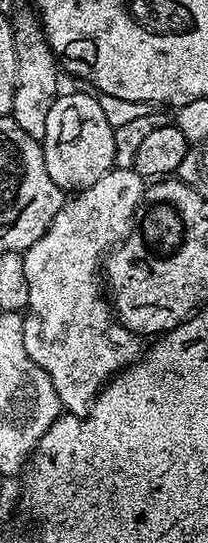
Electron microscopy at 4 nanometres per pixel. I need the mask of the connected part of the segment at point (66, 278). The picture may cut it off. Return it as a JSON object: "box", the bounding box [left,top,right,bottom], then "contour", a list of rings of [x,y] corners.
{"box":[23,167,145,417],"contour":[[[131,167],[110,169],[101,175],[101,179],[97,179],[97,183],[93,183],[93,187],[80,189],[68,196],[61,211],[57,211],[53,223],[49,223],[45,235],[41,235],[41,239],[37,239],[37,243],[23,253],[25,280],[29,283],[29,303],[23,317],[25,351],[29,351],[29,359],[33,359],[33,363],[45,371],[45,375],[49,375],[53,391],[57,391],[59,396],[60,406],[77,417],[86,417],[91,412],[95,396],[103,390],[104,385],[141,356],[140,338],[119,322],[110,300],[105,296],[101,266],[105,254],[132,233],[137,221],[135,208],[139,204],[142,206],[144,201],[145,179],[140,173]]]}

